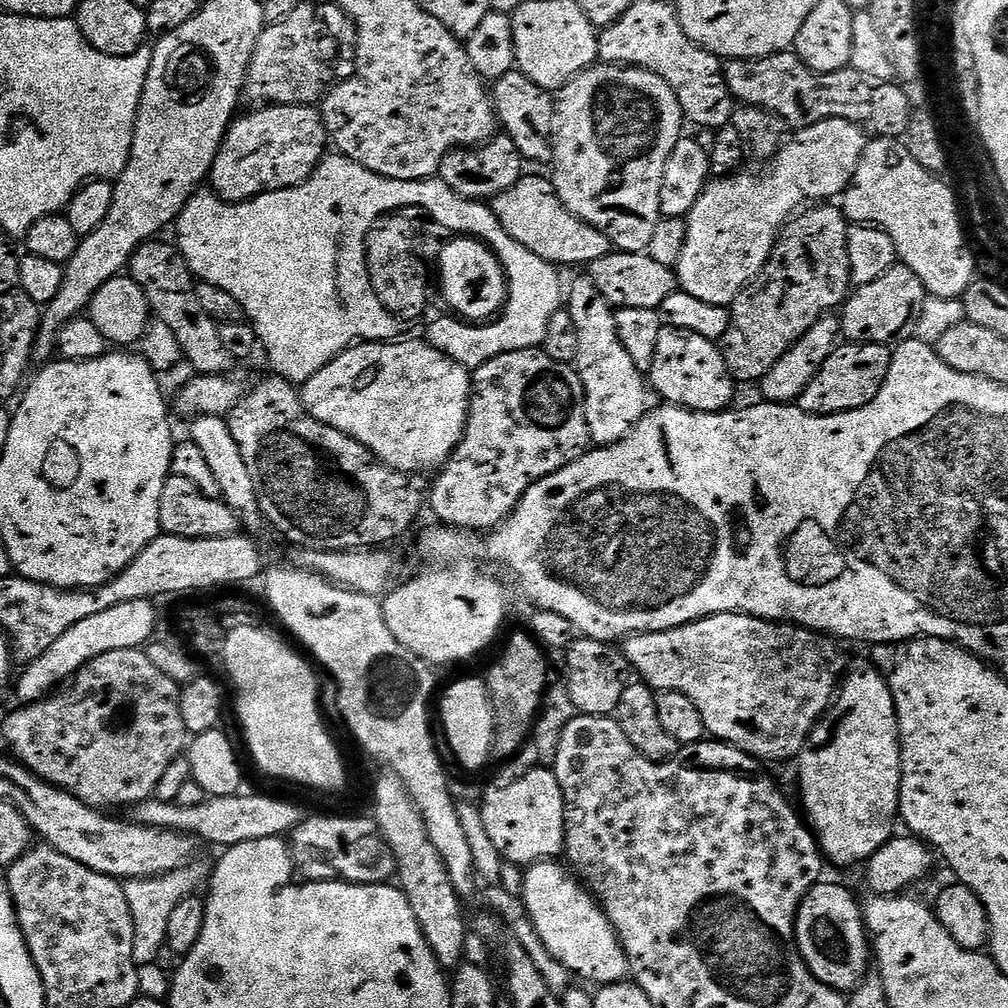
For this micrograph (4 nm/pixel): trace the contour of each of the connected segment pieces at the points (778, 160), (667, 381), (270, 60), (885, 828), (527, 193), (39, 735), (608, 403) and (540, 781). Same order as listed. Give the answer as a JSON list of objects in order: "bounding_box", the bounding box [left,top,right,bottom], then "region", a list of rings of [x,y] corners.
[{"bounding_box":[674,118,866,305],"region":[[[842,118],[809,124],[797,132],[800,133],[796,137],[793,135],[781,144],[779,152],[765,163],[768,165],[761,172],[740,170],[735,174],[713,179],[706,186],[702,198],[694,202],[694,210],[690,210],[686,217],[686,247],[682,249],[682,258],[674,269],[679,291],[694,294],[694,298],[702,298],[702,302],[731,305],[737,294],[764,269],[789,220],[809,202],[832,202],[835,201],[832,200],[835,196],[836,199],[843,197],[860,165],[866,133],[854,122]]]},{"bounding_box":[650,327,736,412],"region":[[[664,327],[658,338],[658,350],[654,350],[654,366],[650,373],[650,384],[661,396],[661,401],[674,404],[678,408],[689,408],[691,412],[722,412],[736,396],[736,384],[728,363],[724,361],[721,345],[707,340],[690,330]]]},{"bounding_box":[243,2,356,106],"region":[[[301,2],[289,16],[269,23],[248,67],[243,99],[252,106],[315,105],[328,89],[356,72],[356,25],[334,2]]]},{"bounding_box":[798,662,900,864],"region":[[[871,662],[856,664],[848,672],[848,677],[843,677],[842,683],[838,688],[838,695],[834,703],[827,712],[820,718],[820,723],[812,729],[808,735],[808,741],[804,744],[804,751],[798,757],[800,764],[800,796],[804,799],[803,815],[810,825],[813,833],[818,837],[818,843],[823,855],[829,861],[836,864],[850,864],[852,862],[867,862],[878,850],[894,839],[894,833],[898,828],[898,817],[900,815],[900,723],[896,717],[896,703],[892,697],[892,685],[886,679],[884,673],[880,672]]]},{"bounding_box":[490,174,613,266],"region":[[[526,174],[510,190],[490,201],[490,207],[498,218],[502,230],[510,234],[526,250],[538,254],[547,264],[563,266],[563,264],[584,264],[590,266],[598,258],[613,251],[612,243],[594,226],[590,226],[582,218],[578,218],[558,198],[556,187],[547,175],[532,176]]]},{"bounding_box":[4,648,190,810],"region":[[[139,648],[110,650],[110,654],[102,654],[98,658],[94,658],[59,690],[53,691],[42,700],[25,703],[20,706],[24,708],[10,713],[4,720],[4,740],[12,747],[13,753],[11,752],[11,755],[19,763],[29,768],[36,776],[41,776],[46,783],[61,788],[64,792],[69,792],[71,796],[78,798],[82,803],[101,810],[116,810],[112,808],[120,808],[123,804],[133,806],[155,797],[158,782],[162,782],[162,774],[166,774],[170,762],[177,760],[189,743],[190,733],[183,715],[180,713],[180,689],[181,685],[175,684],[170,678],[166,678],[166,674],[162,674],[162,670],[158,670],[158,666],[154,666],[154,662],[150,662],[147,651]]]},{"bounding_box":[566,278,649,446],"region":[[[591,278],[573,282],[572,293],[569,296],[567,293],[566,296],[566,307],[568,313],[574,318],[574,326],[578,326],[578,358],[574,367],[580,373],[580,381],[584,387],[586,426],[591,443],[596,446],[616,444],[620,440],[625,440],[633,426],[644,416],[646,411],[644,403],[648,400],[649,392],[646,387],[645,373],[640,372],[638,366],[634,366],[633,359],[626,352],[626,346],[622,346],[618,336],[615,311],[608,300],[596,289]]]},{"bounding_box":[478,766,566,865],"region":[[[534,766],[517,780],[496,780],[478,800],[483,823],[501,858],[509,865],[543,864],[565,855],[566,802],[551,767]]]}]

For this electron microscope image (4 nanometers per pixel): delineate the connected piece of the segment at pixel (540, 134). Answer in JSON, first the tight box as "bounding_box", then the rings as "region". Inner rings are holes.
{"bounding_box":[490,70,556,161],"region":[[[514,70],[495,81],[490,95],[492,107],[503,135],[510,137],[514,146],[518,146],[525,161],[551,161],[556,127],[556,106],[553,93],[549,89],[539,88],[534,82],[530,82],[530,78],[526,78],[518,70]]]}

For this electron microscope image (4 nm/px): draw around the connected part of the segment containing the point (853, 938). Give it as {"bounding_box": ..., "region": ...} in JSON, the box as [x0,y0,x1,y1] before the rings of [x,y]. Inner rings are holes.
{"bounding_box":[796,882,870,994],"region":[[[821,882],[816,884],[804,896],[800,903],[800,909],[796,915],[796,945],[800,947],[802,958],[806,966],[826,986],[841,994],[851,994],[869,975],[868,960],[870,964],[870,933],[864,922],[861,901],[852,897],[848,888],[840,884],[827,884]]]}

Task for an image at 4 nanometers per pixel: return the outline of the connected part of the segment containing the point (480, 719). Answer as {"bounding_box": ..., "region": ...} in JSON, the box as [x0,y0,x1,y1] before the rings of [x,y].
{"bounding_box":[439,676,496,772],"region":[[[468,676],[465,680],[456,680],[444,692],[444,697],[439,697],[440,716],[444,719],[444,736],[448,739],[448,748],[456,755],[456,760],[468,772],[476,772],[488,764],[488,759],[493,759],[492,743],[496,733],[496,715],[492,709],[492,696],[488,693],[488,685],[483,679],[475,680]]]}

